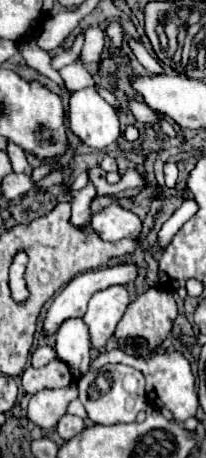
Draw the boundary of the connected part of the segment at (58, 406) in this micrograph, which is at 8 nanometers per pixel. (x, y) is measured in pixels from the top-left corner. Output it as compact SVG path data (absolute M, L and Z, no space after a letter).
M71 382L67 388L41 390L31 396L27 418L43 430L53 430L59 418L67 412L67 404L77 398L77 384Z

